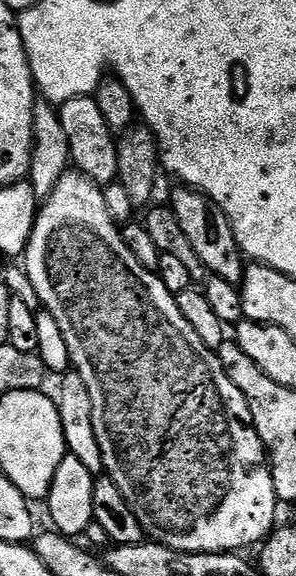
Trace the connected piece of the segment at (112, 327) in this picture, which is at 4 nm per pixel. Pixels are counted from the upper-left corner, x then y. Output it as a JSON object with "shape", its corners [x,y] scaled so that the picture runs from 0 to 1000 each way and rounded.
{"shape":[[[230,295],[206,316],[193,316],[193,323],[152,344],[152,352],[128,363],[128,375],[111,392],[105,417],[95,420],[91,436],[84,439],[84,467],[98,486],[111,493],[115,503],[132,514],[142,533],[166,545],[186,549],[196,566],[206,569],[206,580],[216,582],[220,597],[230,601],[230,611],[240,616],[236,630],[247,634],[250,644],[274,649],[274,656],[287,656],[287,670],[301,670],[301,691],[314,691],[314,712],[307,714],[307,731],[314,733],[314,747],[328,753],[328,767],[341,774],[341,788],[348,799],[389,799],[389,813],[358,813],[358,825],[389,839],[409,851],[409,858],[436,872],[436,878],[449,885],[449,892],[463,892],[463,906],[476,906],[486,925],[520,943],[551,944],[564,951],[581,951],[601,958],[791,958],[804,960],[807,951],[834,951],[845,944],[872,946],[878,941],[902,936],[932,915],[929,905],[929,875],[936,877],[936,863],[929,845],[922,844],[922,830],[916,828],[916,809],[902,795],[902,781],[889,776],[882,760],[861,745],[855,733],[855,719],[841,712],[841,705],[828,698],[828,691],[814,684],[814,677],[801,677],[801,670],[787,670],[787,663],[774,663],[774,656],[760,649],[760,642],[740,627],[740,613],[723,604],[693,601],[693,594],[679,594],[679,587],[666,587],[666,578],[655,576],[652,566],[639,566],[639,559],[625,559],[625,550],[611,547],[611,538],[598,538],[598,524],[591,523],[595,509],[571,505],[557,497],[557,490],[544,490],[534,476],[490,469],[490,462],[476,462],[476,455],[463,455],[463,448],[449,448],[449,434],[436,434],[436,427],[422,427],[416,418],[416,405],[405,391],[392,389],[382,378],[368,378],[368,365],[355,359],[355,344],[348,342],[348,326],[331,319],[318,319],[301,307],[284,306],[264,295]]]}

